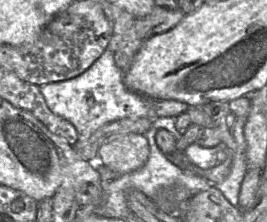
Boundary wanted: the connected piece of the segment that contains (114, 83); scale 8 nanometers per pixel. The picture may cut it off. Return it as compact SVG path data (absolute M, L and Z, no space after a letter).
M109 48L82 74L72 79L41 85L40 90L51 111L75 126L78 141L87 140L100 127L115 120L175 118L190 108L188 104L175 99L156 100L128 89L123 80L123 72L117 66L114 54Z

